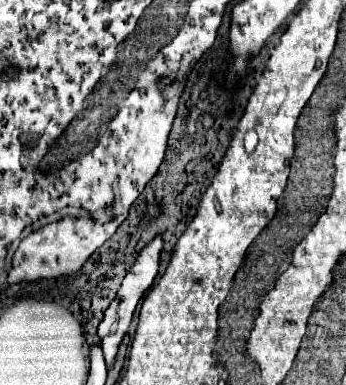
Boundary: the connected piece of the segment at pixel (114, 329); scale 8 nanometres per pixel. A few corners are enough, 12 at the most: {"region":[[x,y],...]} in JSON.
{"region":[[163,239],[139,251],[97,335],[107,365],[159,271]]}

